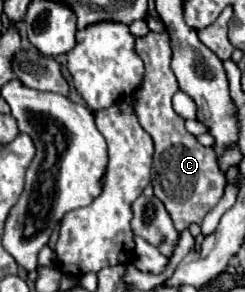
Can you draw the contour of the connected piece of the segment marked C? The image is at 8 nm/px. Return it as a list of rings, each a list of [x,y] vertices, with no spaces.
[[[148,33],[136,39],[136,51],[144,61],[144,85],[126,99],[136,99],[136,115],[142,129],[154,139],[154,195],[166,205],[174,227],[182,233],[190,223],[204,221],[206,213],[220,201],[226,179],[220,173],[212,147],[202,147],[194,135],[184,129],[184,119],[172,109],[172,95],[178,91],[178,81],[170,73],[170,41],[168,35]]]

